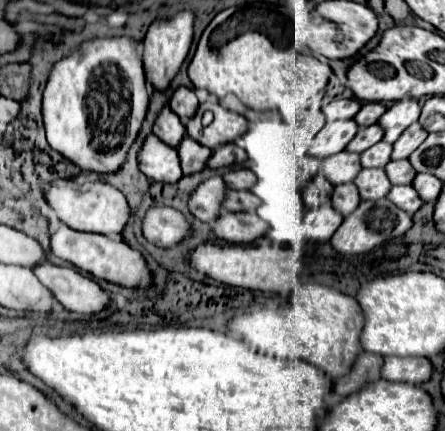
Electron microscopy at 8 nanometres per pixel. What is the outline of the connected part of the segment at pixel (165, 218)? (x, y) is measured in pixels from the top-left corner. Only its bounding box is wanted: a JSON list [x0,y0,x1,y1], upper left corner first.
[141,206,189,248]

